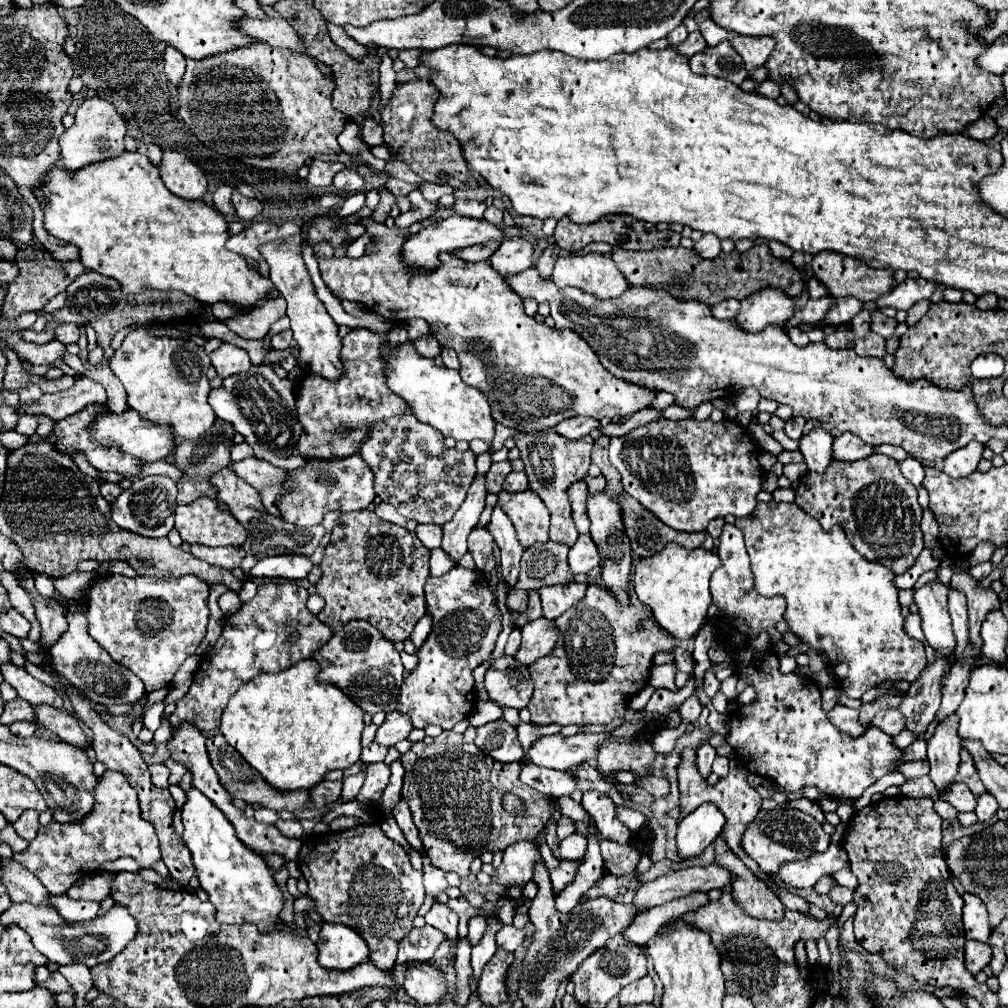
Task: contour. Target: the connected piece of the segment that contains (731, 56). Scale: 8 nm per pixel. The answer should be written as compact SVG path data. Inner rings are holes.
M720 42L718 46L704 48L702 52L694 54L690 58L690 68L694 74L710 74L726 78L738 86L748 78L744 62L730 42Z

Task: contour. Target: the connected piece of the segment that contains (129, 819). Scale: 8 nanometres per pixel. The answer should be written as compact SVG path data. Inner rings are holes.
M106 770L94 788L94 808L82 820L74 824L62 824L52 820L48 826L40 826L36 838L24 852L16 852L14 860L28 868L50 894L66 894L66 890L92 870L100 870L106 862L122 856L134 858L140 868L152 868L160 860L158 838L154 826L140 816L136 790L128 784L124 774ZM116 844L116 848L112 848Z

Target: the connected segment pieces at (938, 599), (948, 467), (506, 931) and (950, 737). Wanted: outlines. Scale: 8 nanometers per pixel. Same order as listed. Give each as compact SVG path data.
M938 578L914 590L914 602L920 608L926 642L930 642L930 646L944 656L954 654L954 634L950 628L950 616L946 606L948 592L950 586L942 584Z
M978 442L968 444L966 448L960 448L958 452L952 452L950 456L946 456L942 470L952 478L968 476L976 470L976 466L982 458L982 450L984 450L984 446L978 444Z
M502 926L502 930L496 934L496 946L506 948L508 952L514 952L524 942L524 930L518 930L514 926Z
M948 716L938 724L934 736L928 740L928 760L930 760L930 780L934 782L938 796L954 784L960 760L960 736L956 734L958 718Z

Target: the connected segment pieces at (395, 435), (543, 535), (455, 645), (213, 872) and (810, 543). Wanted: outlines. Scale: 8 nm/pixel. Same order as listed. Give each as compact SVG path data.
M414 414L394 416L388 420L376 422L370 432L370 438L362 444L360 454L374 472L374 490L382 498L382 502L392 504L402 516L416 520L420 524L442 526L446 520L450 520L454 512L460 508L460 504L464 502L466 492L476 476L476 464L474 464L476 456L470 450L458 452L456 448L446 448L444 436L432 426L418 422Z
M502 490L498 494L498 506L508 514L512 520L518 542L528 548L536 542L548 542L550 534L550 514L546 512L546 506L542 504L540 496L532 490L526 492L506 492Z
M454 566L440 578L430 576L424 592L434 620L432 632L418 650L418 666L404 680L398 712L408 714L414 728L436 724L442 730L452 730L456 722L470 714L476 702L472 670L492 656L502 630L502 612L490 592L488 578L480 570Z
M190 788L186 794L188 800L182 808L184 832L180 838L192 854L200 888L218 910L218 922L250 922L264 934L272 932L280 924L280 912L284 910L284 892L274 880L274 870L266 864L264 856L250 852L246 844L236 838L234 826L226 820L226 816L222 816L222 810L214 808L214 804L202 796L202 792Z
M760 502L750 516L738 518L736 526L742 530L746 540L756 592L766 598L784 596L788 604L784 620L788 622L790 632L806 642L810 648L824 654L824 658L828 660L828 668L834 672L838 684L848 698L862 698L864 690L876 688L882 682L906 680L912 684L918 680L920 672L926 668L926 652L924 644L908 636L904 630L898 588L894 586L894 572L890 572L890 568L882 568L882 564L874 564L858 554L854 546L846 540L842 528L834 526L830 532L822 530L818 526L818 520L802 512L796 502Z

